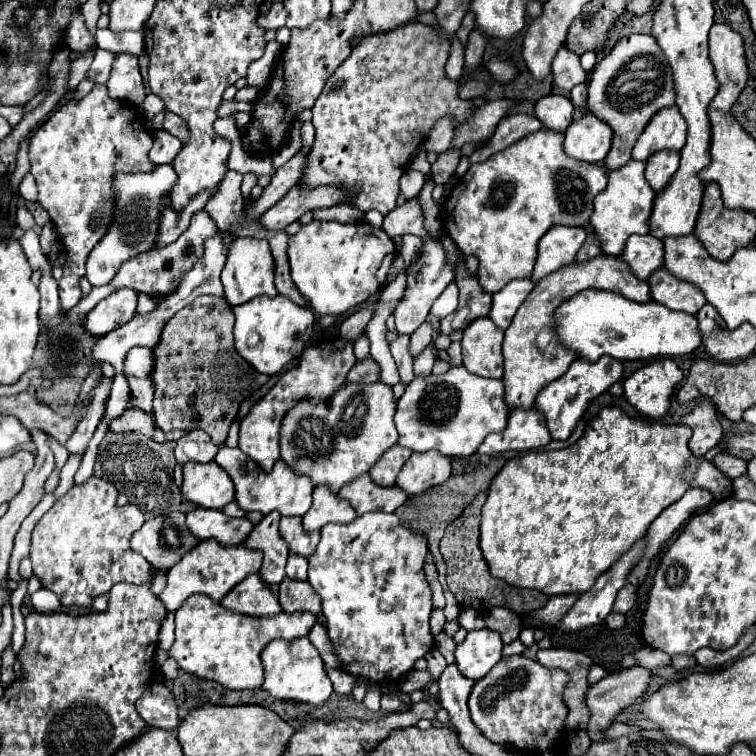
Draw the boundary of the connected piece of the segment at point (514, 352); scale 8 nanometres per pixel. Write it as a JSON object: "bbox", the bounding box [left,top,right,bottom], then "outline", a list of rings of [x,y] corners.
{"bbox":[504,256,650,408],"outline":[[[596,256],[594,260],[588,262],[572,262],[568,266],[562,266],[560,270],[548,274],[546,278],[542,278],[534,290],[528,294],[528,298],[522,302],[522,306],[518,308],[512,324],[506,330],[506,338],[504,338],[504,400],[508,404],[508,408],[532,408],[534,406],[534,398],[540,390],[540,386],[546,386],[548,382],[552,382],[554,378],[562,376],[564,370],[568,370],[568,366],[572,364],[572,360],[576,358],[576,354],[572,350],[564,350],[556,338],[546,346],[546,348],[538,348],[536,344],[536,336],[538,332],[546,326],[546,322],[552,322],[552,312],[554,308],[568,300],[570,296],[574,296],[576,292],[584,290],[584,288],[598,288],[598,290],[610,290],[610,292],[618,292],[634,302],[648,302],[650,294],[648,294],[648,284],[638,280],[630,268],[612,256]]]}

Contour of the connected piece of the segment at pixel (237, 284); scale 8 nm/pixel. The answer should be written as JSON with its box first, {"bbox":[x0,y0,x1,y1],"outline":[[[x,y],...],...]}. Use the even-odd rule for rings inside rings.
{"bbox":[222,238,278,306],"outline":[[[236,238],[228,250],[228,260],[222,270],[222,284],[224,296],[232,306],[242,306],[256,296],[276,296],[278,292],[274,288],[274,260],[270,254],[268,240]]]}

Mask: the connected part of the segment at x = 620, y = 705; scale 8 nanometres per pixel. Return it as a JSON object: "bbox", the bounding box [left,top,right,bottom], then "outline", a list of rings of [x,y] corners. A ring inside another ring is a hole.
{"bbox":[584,668,650,740],"outline":[[[628,668],[628,670],[622,670],[622,672],[612,672],[608,674],[606,678],[594,682],[594,684],[588,684],[588,690],[584,694],[584,702],[586,702],[586,708],[590,711],[590,719],[588,723],[587,734],[591,740],[602,740],[602,730],[606,730],[614,716],[618,712],[622,712],[626,706],[634,706],[638,698],[644,696],[646,688],[648,688],[648,680],[650,680],[650,670],[646,668]]]}

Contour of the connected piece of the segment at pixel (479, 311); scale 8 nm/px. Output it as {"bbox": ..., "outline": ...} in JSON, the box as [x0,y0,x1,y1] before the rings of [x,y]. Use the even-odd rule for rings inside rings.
{"bbox":[440,254,492,334],"outline":[[[460,254],[460,266],[458,266],[456,284],[460,288],[460,304],[458,304],[458,308],[461,309],[456,311],[456,315],[454,312],[441,320],[440,332],[443,334],[450,334],[451,323],[453,330],[460,330],[466,324],[470,324],[472,320],[482,318],[482,316],[488,316],[488,312],[490,312],[492,296],[486,294],[480,288],[476,276],[466,274],[466,270],[464,270],[464,256],[462,254]]]}

